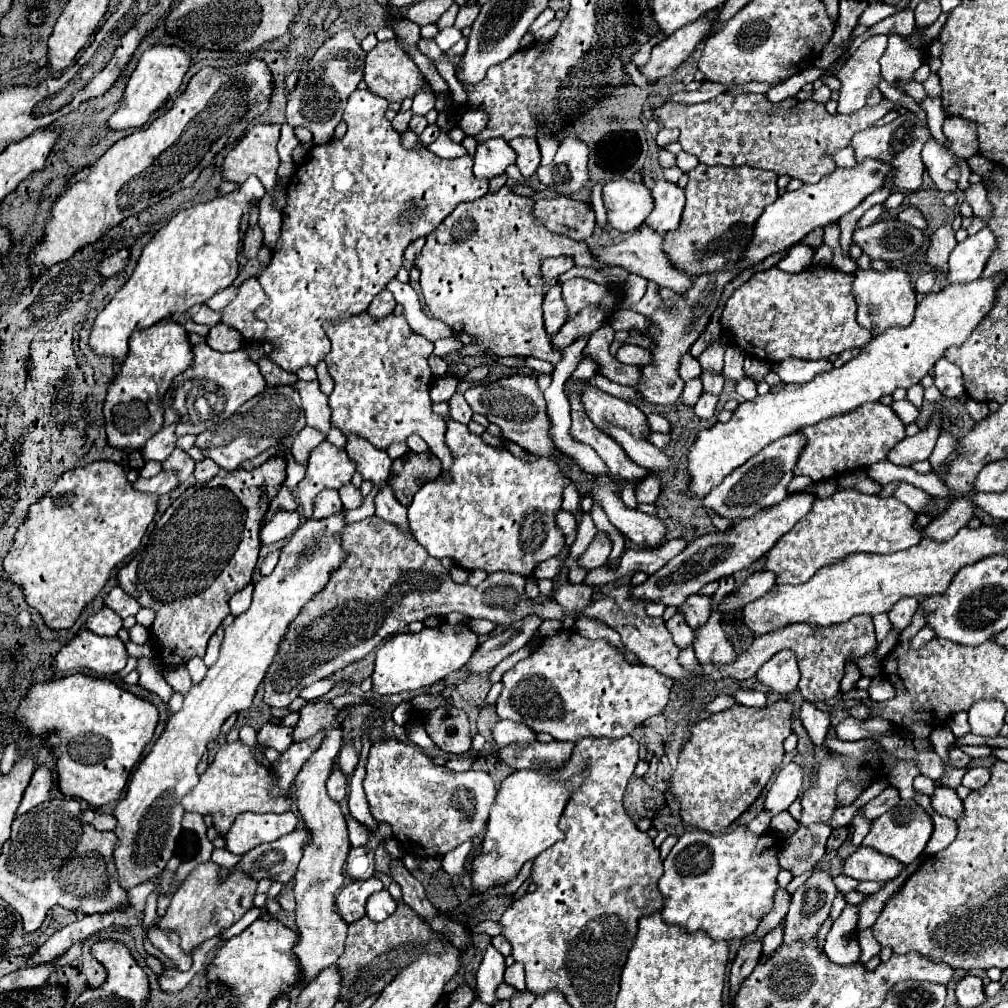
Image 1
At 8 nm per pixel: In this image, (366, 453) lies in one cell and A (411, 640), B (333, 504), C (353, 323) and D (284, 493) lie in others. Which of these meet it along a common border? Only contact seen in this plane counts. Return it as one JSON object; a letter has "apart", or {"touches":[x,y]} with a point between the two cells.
{"A":"apart","B":"apart","C":{"touches":[367,441]},"D":"apart"}

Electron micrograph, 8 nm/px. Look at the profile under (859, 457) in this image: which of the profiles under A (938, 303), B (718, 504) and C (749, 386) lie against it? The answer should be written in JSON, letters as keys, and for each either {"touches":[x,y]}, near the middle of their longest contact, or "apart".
{"A":{"touches":[836,415]},"B":{"touches":[799,452]},"C":"apart"}

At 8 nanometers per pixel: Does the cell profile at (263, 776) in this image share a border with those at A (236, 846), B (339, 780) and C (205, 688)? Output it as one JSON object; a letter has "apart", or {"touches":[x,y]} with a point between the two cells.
{"A":{"touches":[254,812]},"B":"apart","C":{"touches":[187,793]}}

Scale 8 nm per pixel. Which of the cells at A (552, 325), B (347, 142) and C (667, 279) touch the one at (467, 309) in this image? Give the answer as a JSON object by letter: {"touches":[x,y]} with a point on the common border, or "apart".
{"A":{"touches":[543,318]},"B":{"touches":[451,211]},"C":{"touches":[595,257]}}

